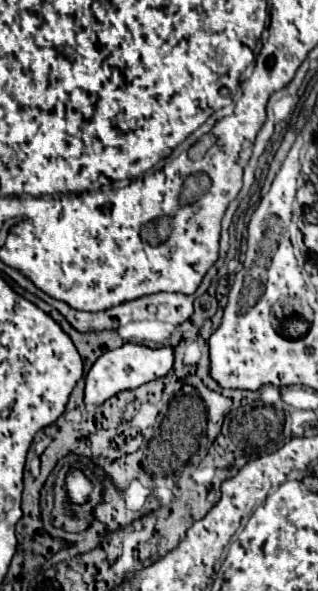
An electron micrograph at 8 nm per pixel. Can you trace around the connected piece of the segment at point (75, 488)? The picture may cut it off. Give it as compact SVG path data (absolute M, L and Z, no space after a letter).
M70 471L66 477L66 487L68 487L68 495L72 501L76 503L84 503L88 499L88 493L92 489L90 481L86 479L86 475L82 475L80 471Z

